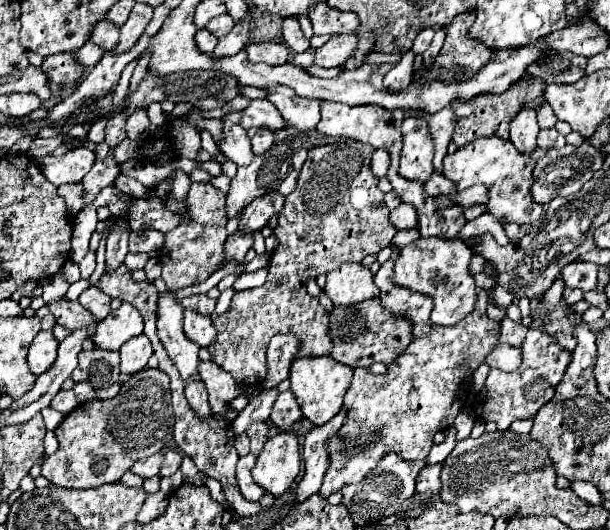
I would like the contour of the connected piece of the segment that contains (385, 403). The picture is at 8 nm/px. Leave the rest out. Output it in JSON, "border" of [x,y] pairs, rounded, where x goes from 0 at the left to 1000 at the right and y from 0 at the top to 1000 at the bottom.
{"border":[[[789,545],[775,591],[743,617],[710,613],[703,632],[677,640],[631,708],[611,708],[598,692],[582,696],[566,745],[572,787],[536,836],[543,877],[523,923],[530,942],[572,911],[592,908],[631,855],[651,855],[667,870],[700,866],[710,821],[743,802],[743,791],[762,768],[775,700],[815,651],[821,613],[798,598],[795,572],[798,553]]]}

